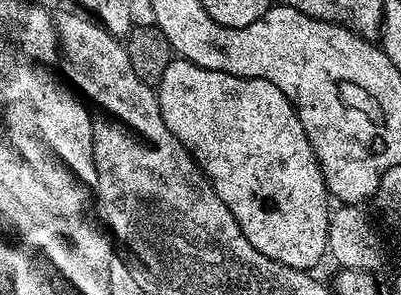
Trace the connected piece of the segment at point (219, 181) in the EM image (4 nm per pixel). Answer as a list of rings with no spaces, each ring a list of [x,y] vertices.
[[[175,59],[168,63],[168,71],[164,71],[160,83],[156,86],[156,92],[160,103],[160,115],[164,115],[164,123],[168,127],[168,131],[172,131],[172,135],[176,135],[176,139],[180,139],[182,146],[194,156],[194,162],[206,174],[216,195],[220,195],[220,199],[224,199],[228,211],[232,211],[236,223],[240,223],[240,231],[244,231],[244,239],[248,239],[248,243],[252,243],[252,247],[256,247],[256,251],[260,251],[260,255],[268,255],[268,259],[272,259],[276,263],[284,263],[293,269],[314,271],[314,268],[321,263],[322,256],[326,257],[328,253],[327,241],[332,214],[331,195],[326,189],[326,180],[322,174],[320,163],[312,151],[312,143],[308,143],[308,135],[304,135],[304,127],[300,123],[298,112],[294,110],[294,104],[287,99],[284,91],[280,91],[280,87],[276,87],[276,83],[257,75],[237,77],[228,75],[224,71],[210,71],[194,65],[190,61]]]

